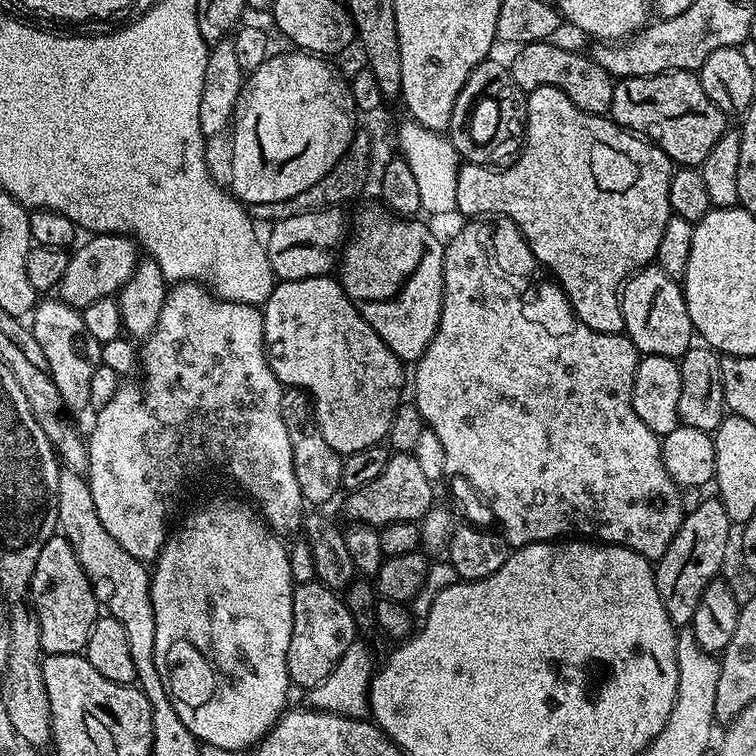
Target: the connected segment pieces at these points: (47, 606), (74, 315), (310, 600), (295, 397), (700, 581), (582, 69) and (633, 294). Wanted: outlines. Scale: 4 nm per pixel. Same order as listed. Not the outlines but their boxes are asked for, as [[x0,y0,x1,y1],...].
[[30,534,98,654],[30,298,101,413],[288,582,358,690],[282,390,344,506],[655,498,734,625],[510,40,616,116],[620,266,694,358]]

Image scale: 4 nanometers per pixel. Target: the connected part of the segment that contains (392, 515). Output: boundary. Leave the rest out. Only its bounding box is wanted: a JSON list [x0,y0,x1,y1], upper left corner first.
[348,454,434,526]

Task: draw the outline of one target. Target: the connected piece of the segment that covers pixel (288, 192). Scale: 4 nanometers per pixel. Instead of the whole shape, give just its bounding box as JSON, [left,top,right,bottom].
[230,50,354,206]

